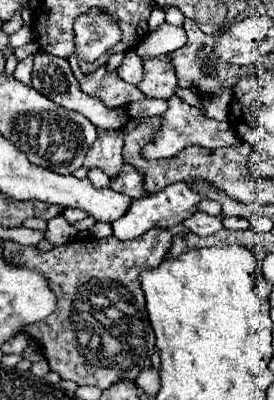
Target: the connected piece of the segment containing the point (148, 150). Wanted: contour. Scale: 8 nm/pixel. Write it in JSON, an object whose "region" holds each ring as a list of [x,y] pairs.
{"region":[[[172,97],[168,103],[168,109],[160,115],[162,125],[160,131],[152,137],[152,141],[148,141],[142,149],[142,155],[146,159],[164,159],[164,157],[174,157],[176,153],[180,153],[182,149],[190,147],[190,145],[200,145],[206,149],[218,149],[218,147],[232,147],[238,145],[240,139],[236,137],[234,129],[230,127],[228,121],[212,121],[206,119],[202,115],[200,109],[190,107],[186,101],[182,101],[180,97]]]}

